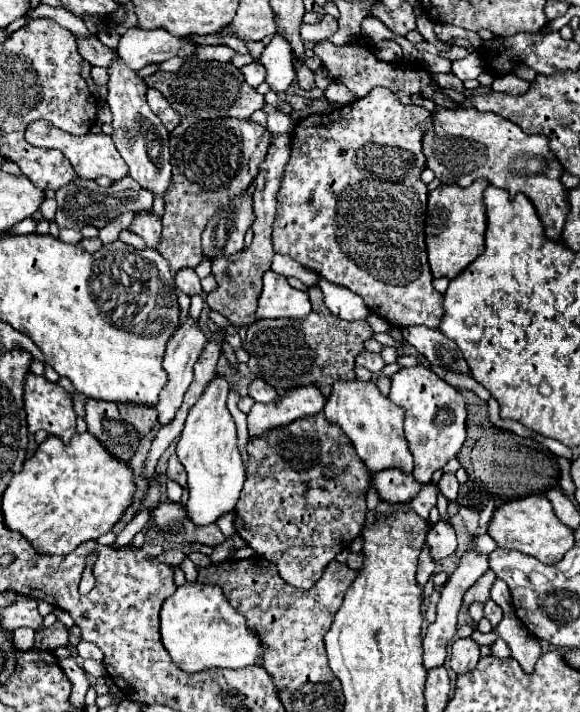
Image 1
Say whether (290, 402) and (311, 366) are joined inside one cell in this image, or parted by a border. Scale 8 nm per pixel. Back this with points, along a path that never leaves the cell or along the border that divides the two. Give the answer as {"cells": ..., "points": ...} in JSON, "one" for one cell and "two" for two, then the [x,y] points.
{"cells":"two","points":[[288,391],[295,387],[307,386],[308,384],[317,384],[318,388],[320,388],[320,390],[322,391],[322,394],[325,397],[327,397]]}

